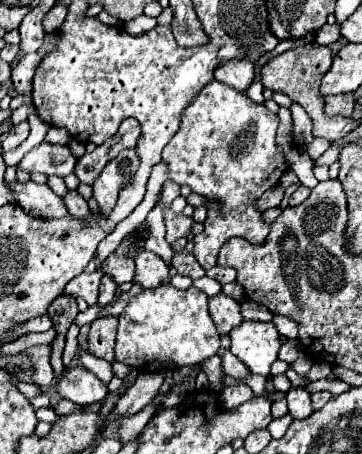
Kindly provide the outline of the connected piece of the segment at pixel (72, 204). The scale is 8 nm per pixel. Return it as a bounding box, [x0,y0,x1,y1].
[63,191,89,219]

